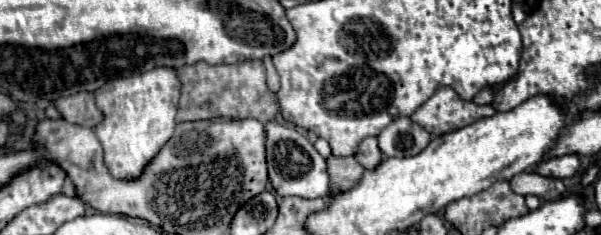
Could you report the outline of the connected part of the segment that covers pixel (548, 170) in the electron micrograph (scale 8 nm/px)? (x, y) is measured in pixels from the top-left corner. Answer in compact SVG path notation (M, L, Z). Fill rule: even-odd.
M568 154L568 156L560 156L560 158L552 158L546 162L536 164L536 172L540 176L552 176L552 178L570 178L578 172L580 168L580 158L576 154Z

